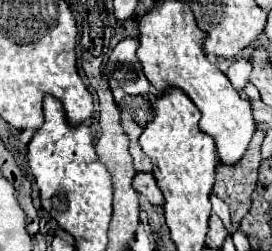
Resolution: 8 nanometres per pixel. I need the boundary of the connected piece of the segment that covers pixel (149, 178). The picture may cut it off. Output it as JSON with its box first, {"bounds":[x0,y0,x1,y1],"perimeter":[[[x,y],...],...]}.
{"bounds":[134,172,164,204],"perimeter":[[[138,172],[134,176],[134,188],[136,188],[136,192],[144,194],[152,204],[164,204],[164,196],[162,196],[162,192],[160,192],[152,174]]]}

